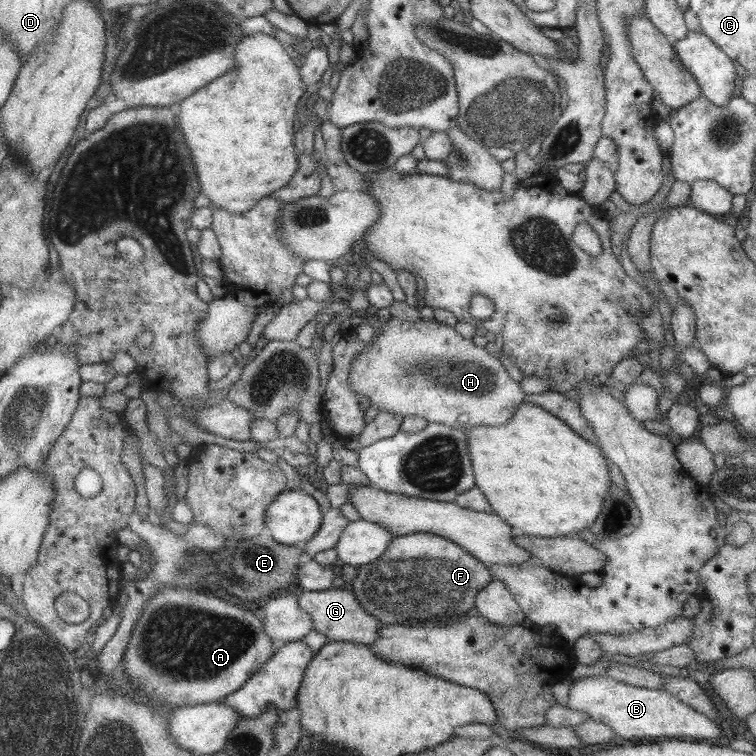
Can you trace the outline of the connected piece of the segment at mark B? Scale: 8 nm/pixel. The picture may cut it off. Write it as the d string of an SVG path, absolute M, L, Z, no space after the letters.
M601 675L570 681L565 707L583 711L588 719L609 725L615 736L625 740L660 736L679 740L713 740L721 736L721 728L715 721L694 711L665 689L631 686Z

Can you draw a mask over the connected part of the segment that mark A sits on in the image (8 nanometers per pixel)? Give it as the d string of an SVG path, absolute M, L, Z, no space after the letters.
M163 586L161 591L154 591L154 596L145 604L145 607L143 607L143 610L139 612L139 615L137 616L137 622L135 622L135 626L131 628L131 636L129 636L129 642L127 642L127 646L125 646L125 654L123 654L123 662L121 664L119 672L125 672L127 676L129 676L130 685L124 685L124 686L131 686L127 688L133 688L134 685L137 685L138 690L142 690L145 692L148 696L150 696L153 700L155 697L157 697L158 702L160 701L161 704L172 704L173 706L182 707L185 705L197 705L197 704L203 704L203 703L209 703L213 701L221 701L227 694L231 694L231 692L235 692L237 688L241 688L241 685L249 676L253 675L263 664L265 664L267 658L271 658L271 654L273 654L273 641L271 641L271 637L263 631L263 623L261 623L261 619L259 619L258 612L249 612L249 610L243 610L243 608L237 608L235 604L229 604L229 602L225 602L225 600L221 600L221 598L215 598L215 596L203 596L203 594L199 594L199 592L195 592L195 589L188 590L185 588L171 588L171 586Z

